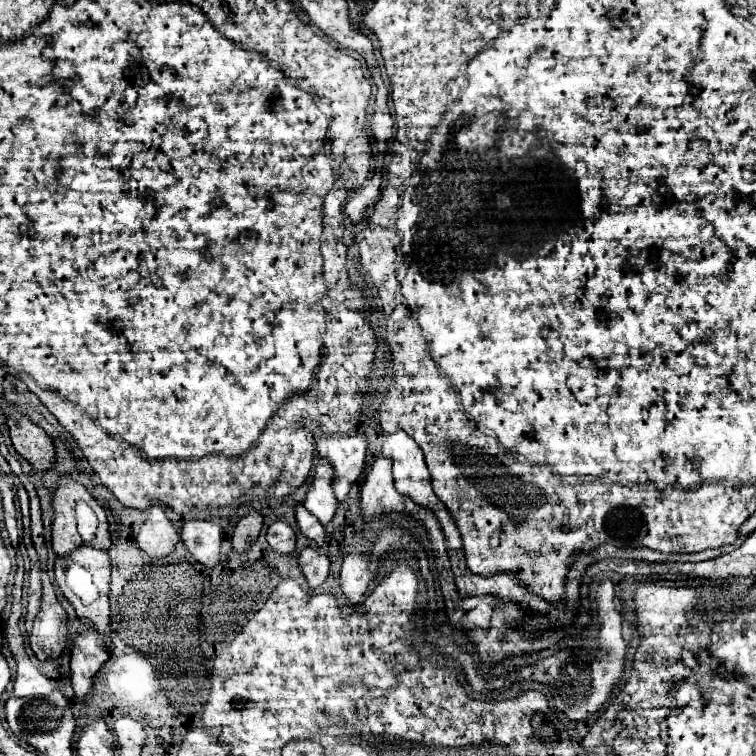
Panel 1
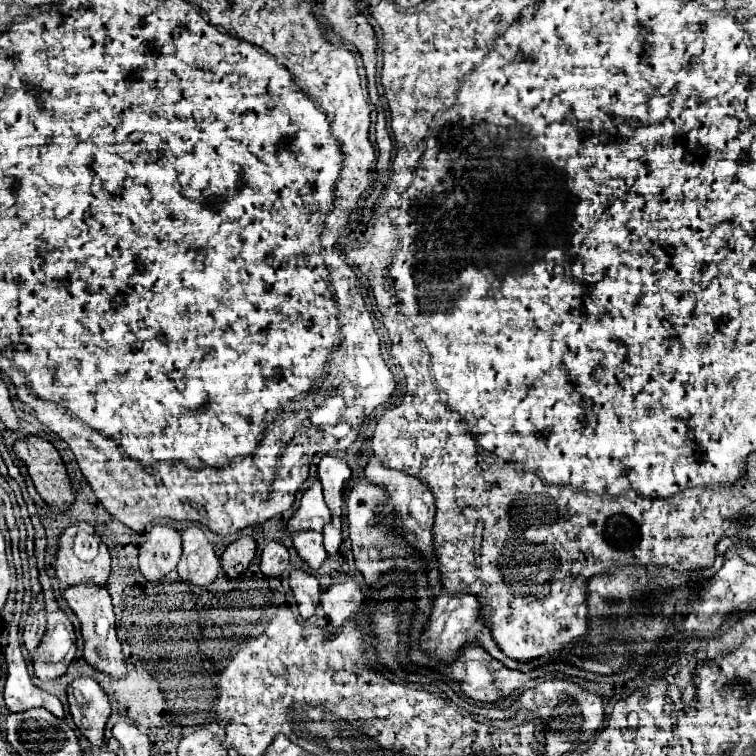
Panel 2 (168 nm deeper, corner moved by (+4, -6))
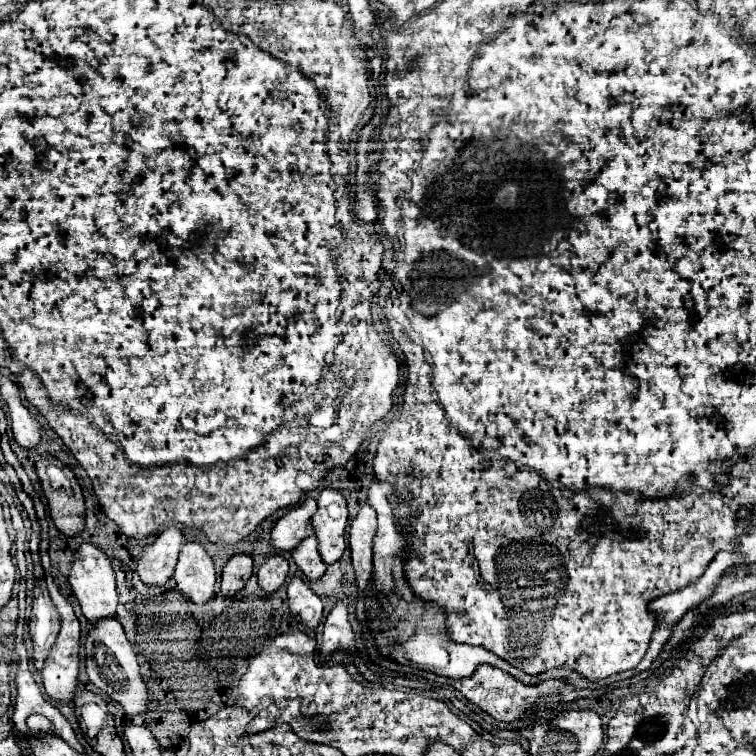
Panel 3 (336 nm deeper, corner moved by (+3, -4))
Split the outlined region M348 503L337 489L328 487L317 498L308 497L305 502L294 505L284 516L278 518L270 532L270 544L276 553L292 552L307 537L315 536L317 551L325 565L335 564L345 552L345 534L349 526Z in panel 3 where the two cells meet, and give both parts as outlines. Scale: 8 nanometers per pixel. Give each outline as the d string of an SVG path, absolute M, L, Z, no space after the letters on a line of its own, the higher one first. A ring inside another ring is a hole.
M328 487L316 498L317 510L310 518L317 551L325 565L335 564L345 552L345 534L349 526L348 503L337 489Z
M308 497L278 518L270 532L270 544L276 553L292 552L305 538L314 535L310 518L316 510L316 498Z

